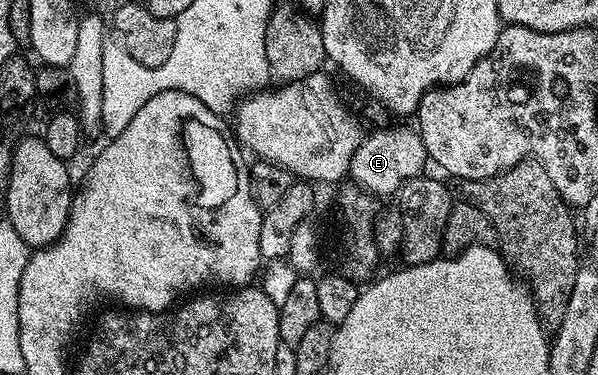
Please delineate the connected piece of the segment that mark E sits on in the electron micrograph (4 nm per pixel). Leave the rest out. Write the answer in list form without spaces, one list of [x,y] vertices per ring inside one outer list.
[[[381,128],[362,137],[349,163],[350,179],[354,179],[360,189],[375,196],[381,194],[390,197],[396,195],[403,181],[424,173],[424,166],[429,160],[426,147],[420,133],[409,128]]]

